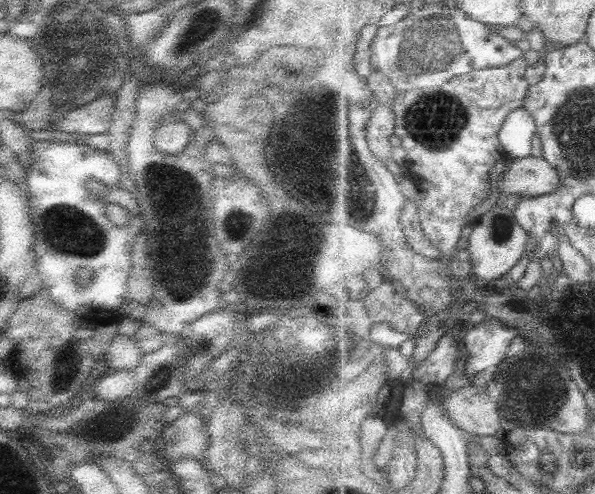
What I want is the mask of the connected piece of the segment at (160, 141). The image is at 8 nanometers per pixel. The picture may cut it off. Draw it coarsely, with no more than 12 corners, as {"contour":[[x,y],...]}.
{"contour":[[160,124],[155,147],[173,156],[190,147],[191,126]]}

